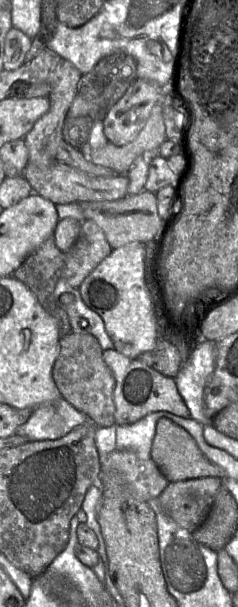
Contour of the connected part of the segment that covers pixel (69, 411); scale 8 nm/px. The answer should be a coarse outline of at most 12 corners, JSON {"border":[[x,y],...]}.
{"border":[[60,398],[36,407],[16,434],[59,439],[88,420]]}

